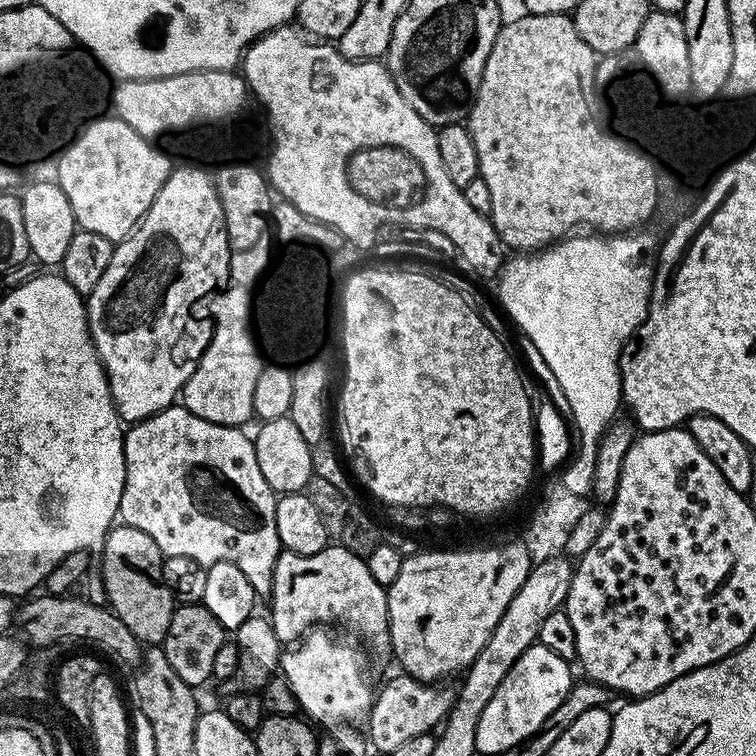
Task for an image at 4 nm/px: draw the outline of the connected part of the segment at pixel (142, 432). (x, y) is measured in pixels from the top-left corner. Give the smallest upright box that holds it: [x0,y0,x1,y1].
[118,406,281,598]

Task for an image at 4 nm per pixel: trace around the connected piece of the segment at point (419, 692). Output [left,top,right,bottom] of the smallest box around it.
[366,674,456,754]

